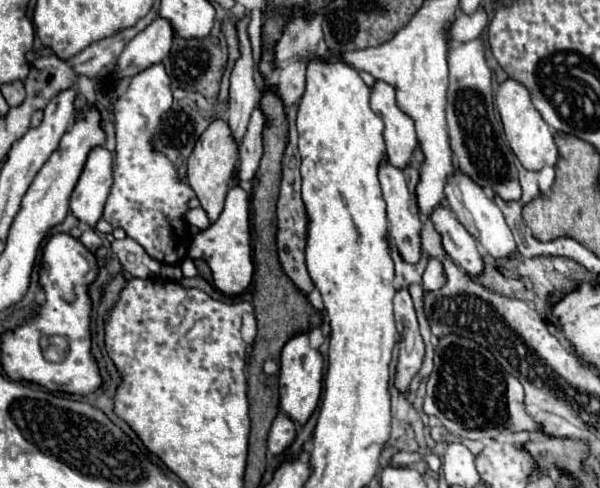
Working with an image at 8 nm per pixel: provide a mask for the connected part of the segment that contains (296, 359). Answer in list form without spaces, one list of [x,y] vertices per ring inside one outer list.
[[[298,334],[286,342],[280,358],[280,410],[300,426],[308,422],[318,406],[322,392],[322,366],[322,356],[318,350],[310,348],[306,334]]]

